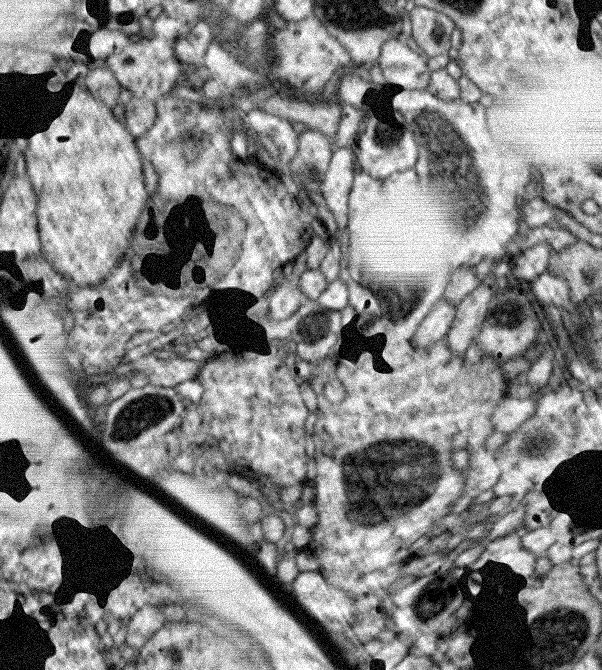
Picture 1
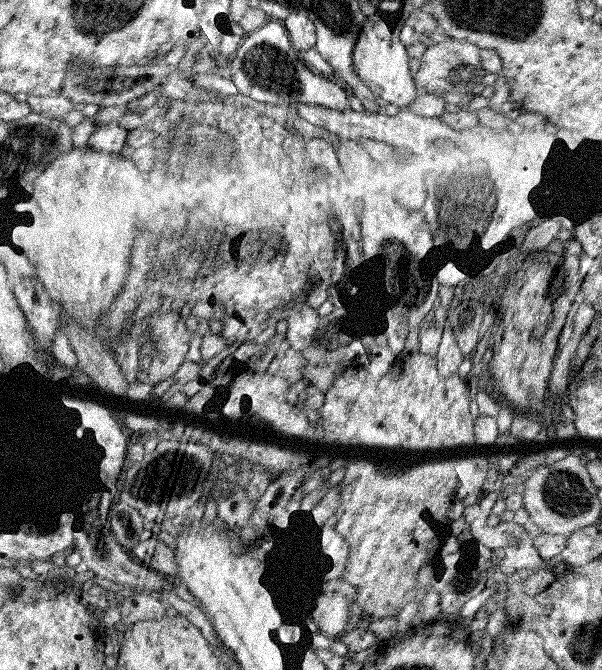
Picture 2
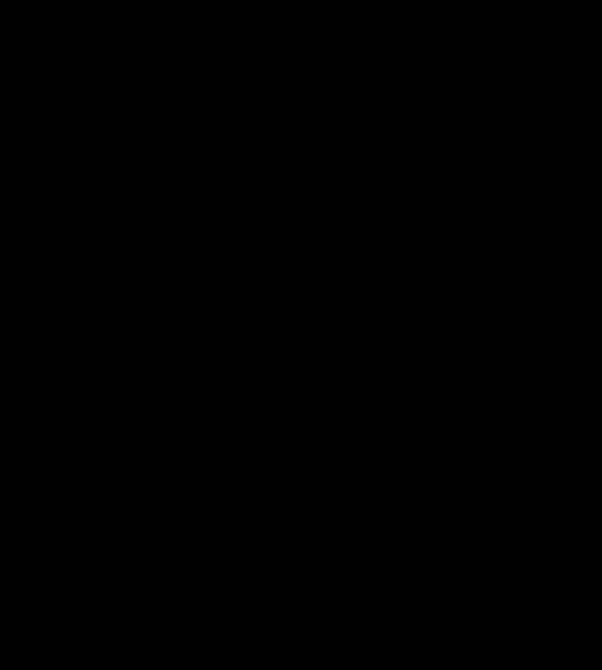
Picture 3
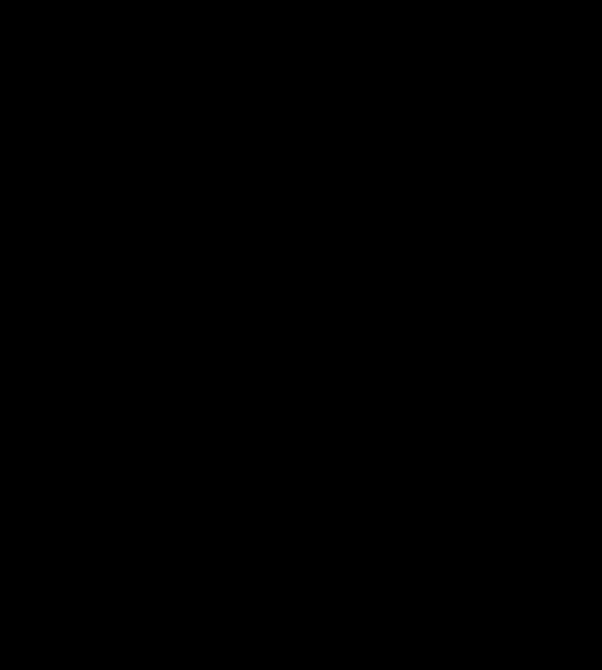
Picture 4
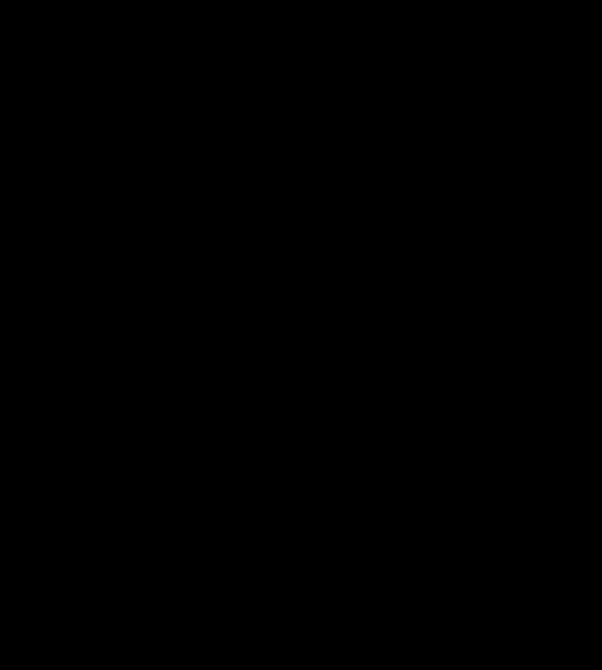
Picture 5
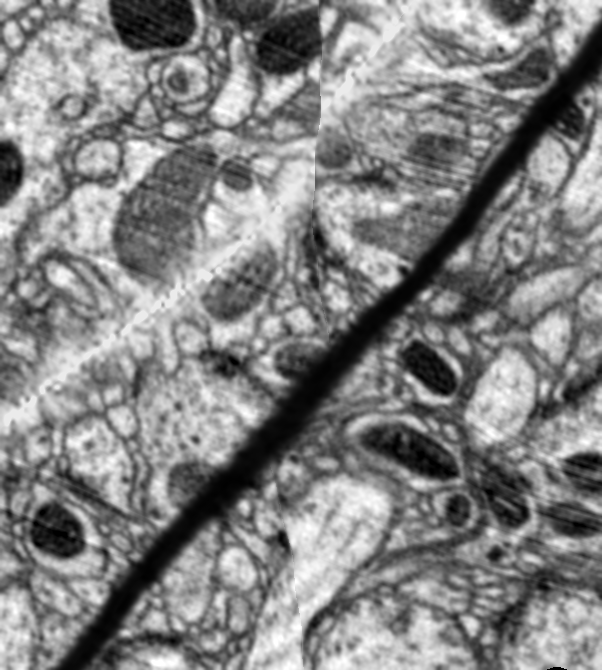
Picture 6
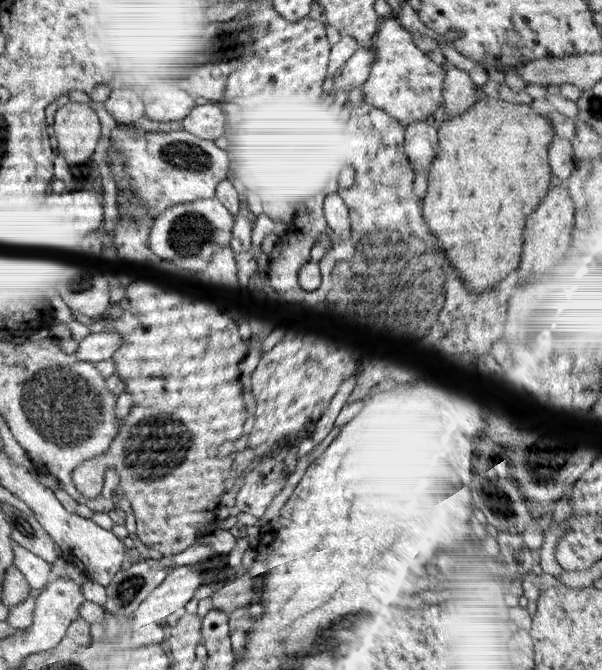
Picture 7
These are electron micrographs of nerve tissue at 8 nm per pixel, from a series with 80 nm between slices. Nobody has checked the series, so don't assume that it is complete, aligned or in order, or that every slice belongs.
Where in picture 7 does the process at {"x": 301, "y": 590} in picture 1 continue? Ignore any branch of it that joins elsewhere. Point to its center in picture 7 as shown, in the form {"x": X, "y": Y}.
{"x": 175, "y": 594}

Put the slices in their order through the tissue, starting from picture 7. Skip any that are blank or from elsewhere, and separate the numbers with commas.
7, 1, 6, 2

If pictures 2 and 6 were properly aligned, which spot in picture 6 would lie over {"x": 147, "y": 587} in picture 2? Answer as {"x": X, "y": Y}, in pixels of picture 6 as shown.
{"x": 419, "y": 572}

